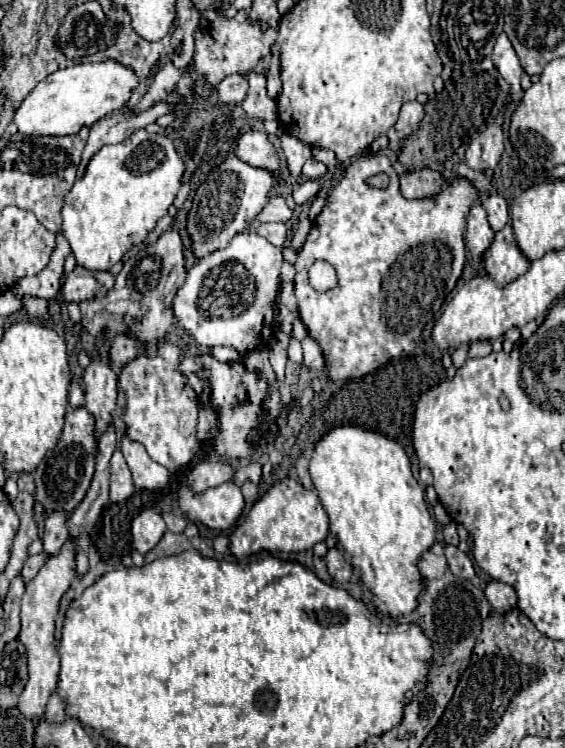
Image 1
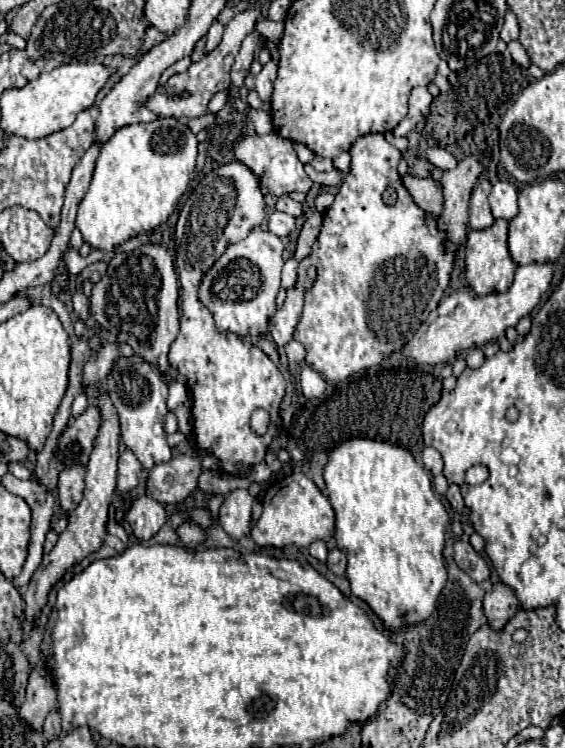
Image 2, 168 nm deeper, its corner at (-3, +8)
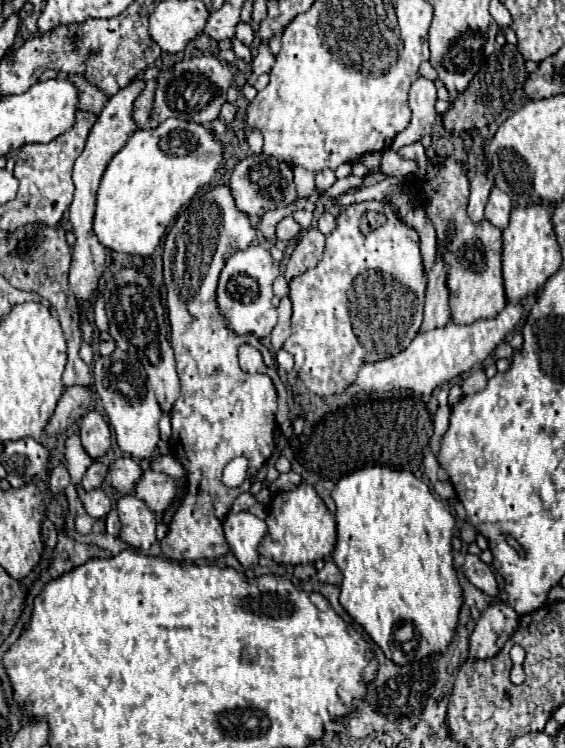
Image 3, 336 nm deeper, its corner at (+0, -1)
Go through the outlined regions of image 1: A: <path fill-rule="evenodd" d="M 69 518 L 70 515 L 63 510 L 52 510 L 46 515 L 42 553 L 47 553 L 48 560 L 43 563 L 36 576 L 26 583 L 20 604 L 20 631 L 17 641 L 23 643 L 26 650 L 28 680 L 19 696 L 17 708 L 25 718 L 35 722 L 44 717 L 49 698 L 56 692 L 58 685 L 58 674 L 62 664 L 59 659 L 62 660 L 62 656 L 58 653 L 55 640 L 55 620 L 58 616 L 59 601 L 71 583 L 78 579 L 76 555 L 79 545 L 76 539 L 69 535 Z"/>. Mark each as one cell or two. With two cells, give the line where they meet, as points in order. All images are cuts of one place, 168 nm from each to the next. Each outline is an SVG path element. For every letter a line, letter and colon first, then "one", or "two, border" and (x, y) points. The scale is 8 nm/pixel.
A: two, border (70, 537), (62, 544), (57, 553), (48, 557)

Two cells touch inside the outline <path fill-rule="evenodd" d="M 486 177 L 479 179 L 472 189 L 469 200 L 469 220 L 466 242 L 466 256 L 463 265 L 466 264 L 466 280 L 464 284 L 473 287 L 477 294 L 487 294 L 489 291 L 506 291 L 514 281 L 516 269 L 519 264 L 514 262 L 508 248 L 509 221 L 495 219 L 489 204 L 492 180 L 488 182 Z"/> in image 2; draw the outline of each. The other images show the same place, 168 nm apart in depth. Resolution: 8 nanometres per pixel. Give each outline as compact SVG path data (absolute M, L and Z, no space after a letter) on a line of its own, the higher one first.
M486 177L479 179L472 189L469 200L469 230L484 230L493 226L495 218L489 204L492 180L488 182Z
M495 219L493 226L484 230L469 230L467 232L466 280L464 284L473 287L477 294L487 294L489 291L506 291L514 281L516 269L519 264L514 262L508 248L509 221Z

